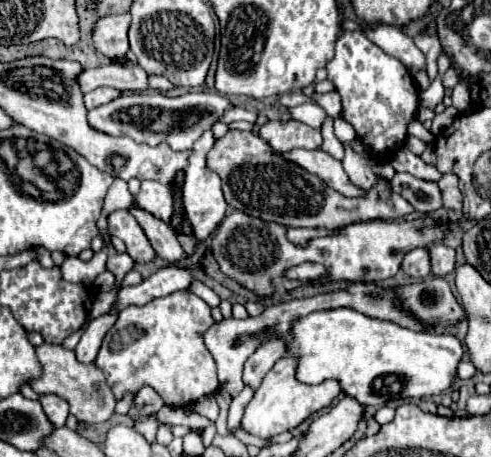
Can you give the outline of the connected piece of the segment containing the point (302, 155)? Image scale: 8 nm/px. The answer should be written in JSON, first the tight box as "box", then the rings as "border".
{"box":[278,149,364,197],"border":[[[292,149],[286,153],[278,153],[282,159],[300,165],[302,169],[306,169],[308,173],[316,175],[318,179],[322,179],[328,187],[336,189],[338,193],[346,195],[346,197],[356,197],[356,195],[364,195],[362,189],[352,187],[352,183],[348,183],[348,175],[342,169],[342,163],[334,157],[330,157],[328,153],[314,149]]]}

